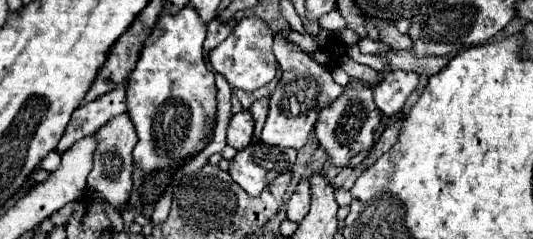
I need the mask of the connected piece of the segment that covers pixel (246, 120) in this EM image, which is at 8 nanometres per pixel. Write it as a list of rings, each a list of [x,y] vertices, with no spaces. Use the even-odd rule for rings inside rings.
[[[244,110],[240,114],[234,114],[230,118],[230,124],[228,124],[228,130],[226,130],[228,146],[232,146],[236,150],[246,148],[252,140],[252,132],[254,132],[254,120],[248,114],[248,110]]]

